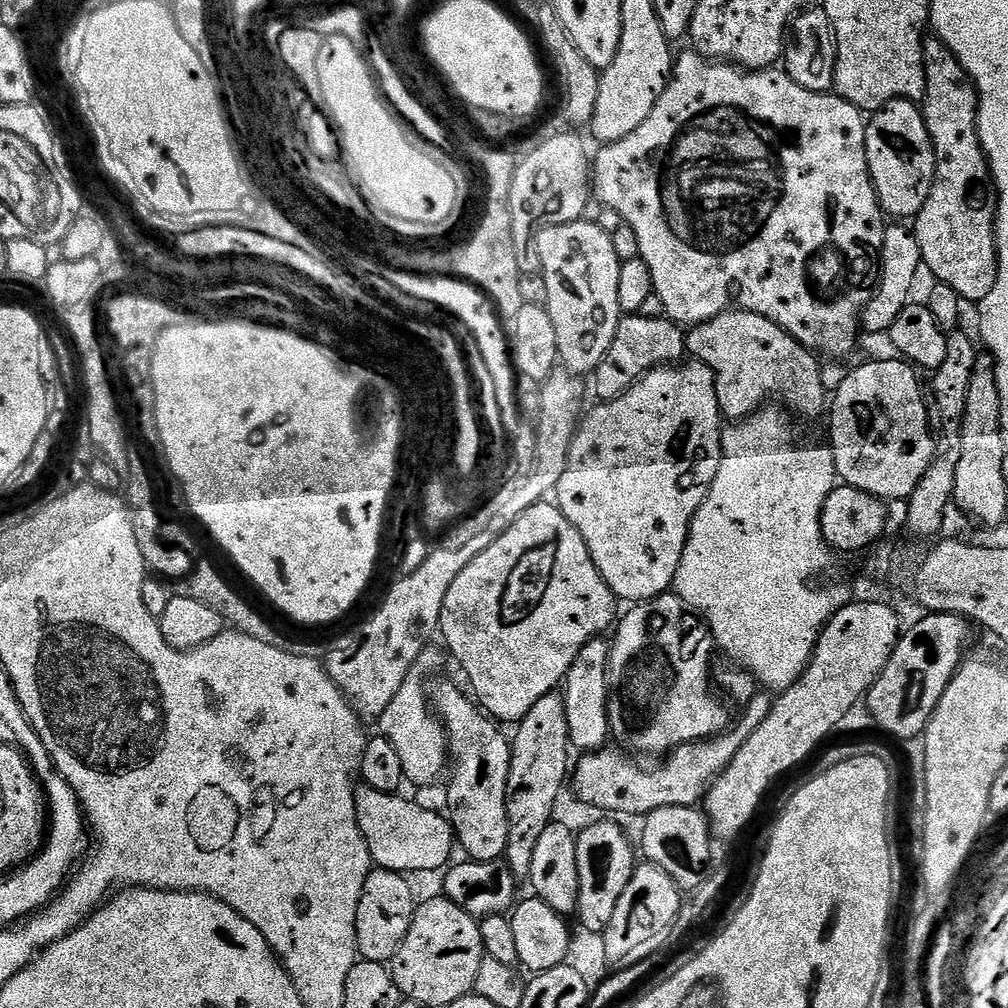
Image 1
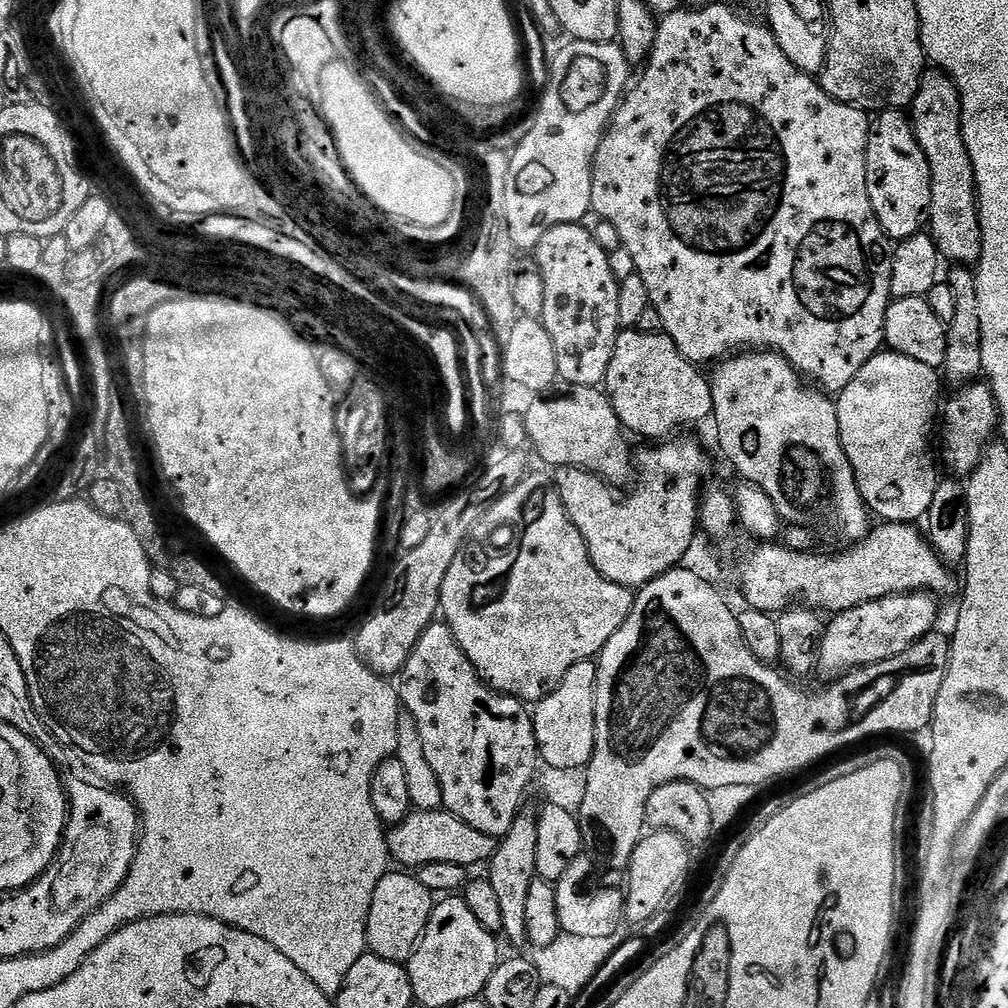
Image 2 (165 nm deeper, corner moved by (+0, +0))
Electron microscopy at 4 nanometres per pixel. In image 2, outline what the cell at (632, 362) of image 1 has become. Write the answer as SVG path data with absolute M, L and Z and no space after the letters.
M635 327L621 331L616 339L614 358L610 358L602 388L607 392L608 400L614 406L618 418L633 437L645 436L648 442L667 442L683 433L680 432L683 428L692 428L712 416L712 385L709 377L700 372L703 371L691 364L682 350L678 350L678 346L674 346L667 332L646 334Z

